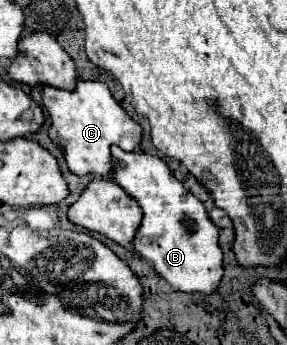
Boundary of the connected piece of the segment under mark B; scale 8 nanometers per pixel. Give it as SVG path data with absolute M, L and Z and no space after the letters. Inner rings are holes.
M113 146L115 172L113 180L143 208L143 222L135 236L135 250L149 260L157 274L165 278L175 290L213 294L223 278L223 252L217 244L219 230L209 220L201 200L193 196L171 174L169 166L151 154L123 152Z

